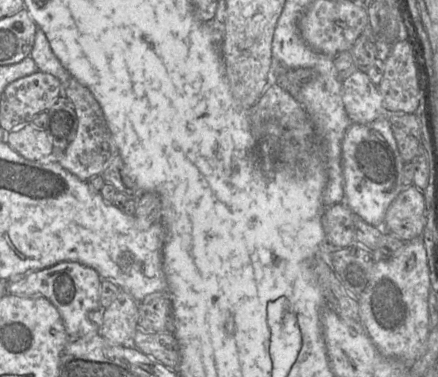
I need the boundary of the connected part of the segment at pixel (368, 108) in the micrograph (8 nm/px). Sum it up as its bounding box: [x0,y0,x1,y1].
[342,68,386,124]

